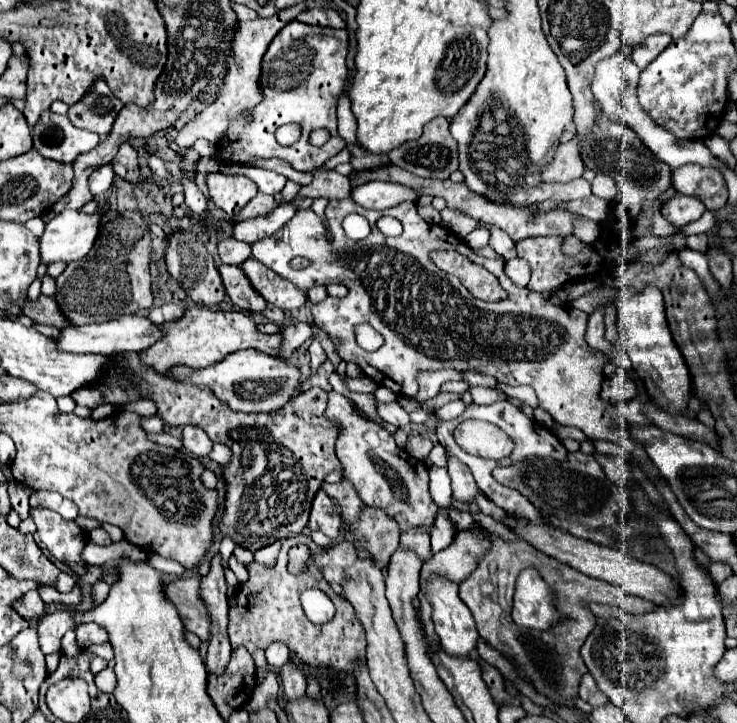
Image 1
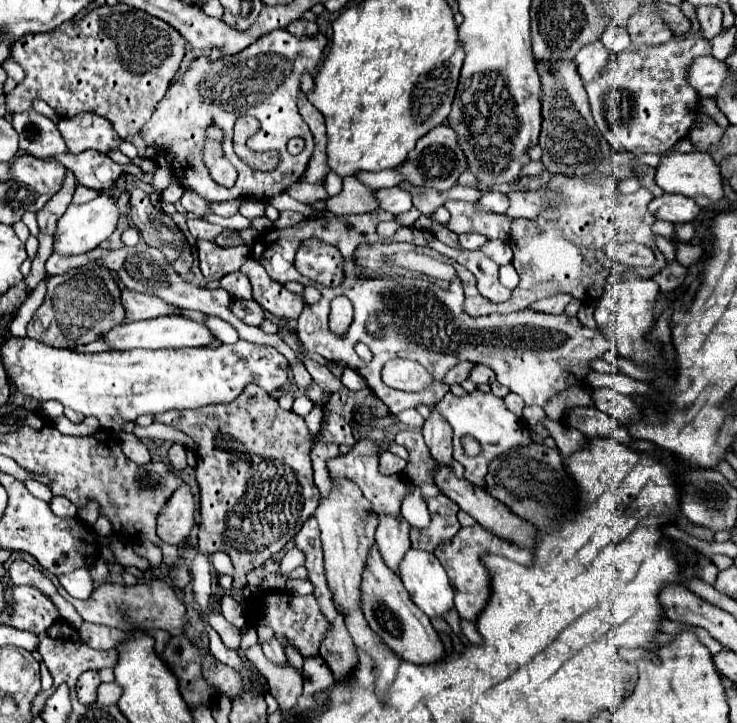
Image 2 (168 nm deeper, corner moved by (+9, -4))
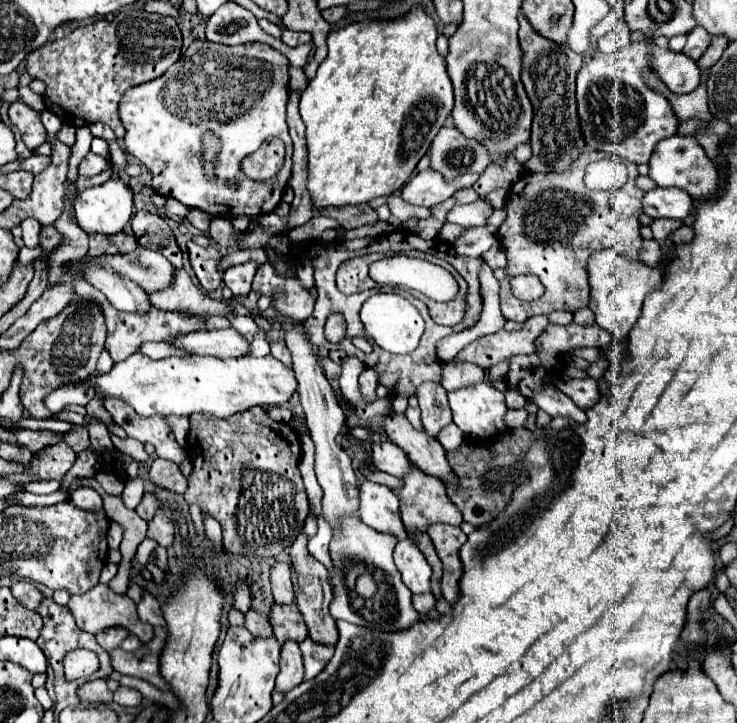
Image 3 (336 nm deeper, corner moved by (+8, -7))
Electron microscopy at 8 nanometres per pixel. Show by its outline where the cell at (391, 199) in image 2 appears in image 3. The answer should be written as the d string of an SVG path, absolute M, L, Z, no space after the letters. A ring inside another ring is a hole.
M431 168L415 174L403 188L401 188L401 198L407 204L415 204L415 206L435 206L443 200L447 200L449 196L453 196L459 188L463 186L473 186L479 179L479 174L461 174L455 182L447 184L443 180L443 176Z

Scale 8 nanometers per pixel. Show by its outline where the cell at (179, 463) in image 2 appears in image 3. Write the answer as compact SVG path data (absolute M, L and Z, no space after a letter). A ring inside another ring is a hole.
M153 460L151 462L151 472L149 472L151 482L155 482L161 488L169 488L173 492L185 492L187 488L187 478L181 474L179 464L169 462L169 460Z

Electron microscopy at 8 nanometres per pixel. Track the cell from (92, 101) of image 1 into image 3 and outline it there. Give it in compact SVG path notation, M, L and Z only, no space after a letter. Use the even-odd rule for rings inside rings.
M63 124L57 138L67 144L67 146L73 146L75 144L75 126L69 126L69 124Z

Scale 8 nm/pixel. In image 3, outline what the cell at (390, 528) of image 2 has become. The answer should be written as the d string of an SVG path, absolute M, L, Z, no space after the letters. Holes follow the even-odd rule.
M363 482L359 486L359 498L361 498L359 508L361 522L383 534L393 534L399 542L407 538L399 514L399 500L391 488L375 482Z

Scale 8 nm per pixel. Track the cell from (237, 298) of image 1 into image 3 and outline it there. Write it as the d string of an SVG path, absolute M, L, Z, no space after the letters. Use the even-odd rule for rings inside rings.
M257 262L231 266L223 276L223 284L233 292L233 296L247 296L251 292L251 280L257 266Z

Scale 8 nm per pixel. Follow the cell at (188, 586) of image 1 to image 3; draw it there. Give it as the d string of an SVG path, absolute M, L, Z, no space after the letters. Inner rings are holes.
M97 584L97 586L93 586L93 590L89 590L89 592L81 594L81 596L71 596L67 608L75 614L77 626L81 630L85 630L85 632L97 634L101 630L107 630L109 626L123 626L125 630L129 630L135 636L139 636L143 642L149 642L149 638L153 638L153 626L151 624L143 624L139 620L137 604L127 594L117 594L105 584Z

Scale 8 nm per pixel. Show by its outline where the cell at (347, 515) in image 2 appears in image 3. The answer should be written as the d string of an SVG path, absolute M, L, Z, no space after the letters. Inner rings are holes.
M287 330L285 336L287 348L291 350L293 356L293 370L299 382L299 398L301 398L301 406L305 412L305 420L311 432L311 440L315 442L315 474L317 474L317 482L323 488L323 498L321 498L321 516L323 520L335 530L341 528L341 520L345 516L353 516L359 520L357 514L357 506L359 506L359 498L357 498L357 474L353 468L353 460L351 456L335 442L335 436L341 432L343 424L345 424L345 414L337 404L335 392L331 388L331 384L327 382L325 374L323 374L323 366L317 360L317 352L313 350L311 342L307 340L307 336L299 330Z

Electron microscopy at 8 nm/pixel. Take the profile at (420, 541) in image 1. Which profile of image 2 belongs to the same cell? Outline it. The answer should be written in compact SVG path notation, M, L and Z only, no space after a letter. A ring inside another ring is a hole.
M412 481L408 483L410 491L402 499L402 517L412 525L412 527L428 527L430 515L426 509L426 501L420 493L420 487L414 485Z

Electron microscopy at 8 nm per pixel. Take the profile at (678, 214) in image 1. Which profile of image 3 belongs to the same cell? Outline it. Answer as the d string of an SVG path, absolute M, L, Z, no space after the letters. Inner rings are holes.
M657 188L645 194L643 210L651 218L671 218L685 220L693 208L693 198L685 194L685 190L669 190Z

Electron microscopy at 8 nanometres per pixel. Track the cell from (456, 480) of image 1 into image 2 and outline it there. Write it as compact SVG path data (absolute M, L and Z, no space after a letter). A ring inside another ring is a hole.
M432 409L430 417L424 421L424 441L430 449L430 455L434 459L440 459L440 463L452 463L452 427L448 421Z

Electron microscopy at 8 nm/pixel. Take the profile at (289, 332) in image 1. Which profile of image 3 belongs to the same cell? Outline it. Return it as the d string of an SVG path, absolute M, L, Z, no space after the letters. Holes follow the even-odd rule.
M135 352L129 358L113 364L107 374L91 374L81 382L71 382L65 386L89 386L95 394L101 394L103 400L121 398L141 416L191 416L199 412L217 418L229 418L239 410L243 412L253 408L255 404L263 408L285 404L297 390L297 380L293 378L293 372L271 354L265 358L241 356L221 360L211 356L171 356L153 360L141 352Z

